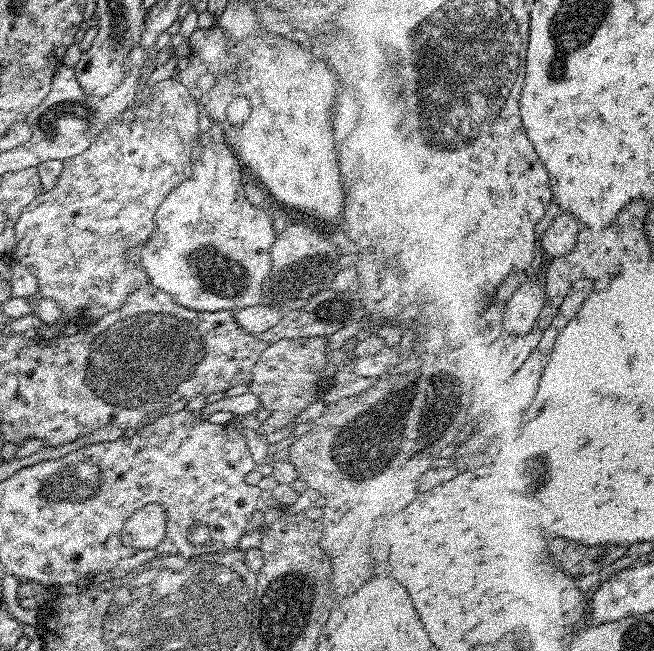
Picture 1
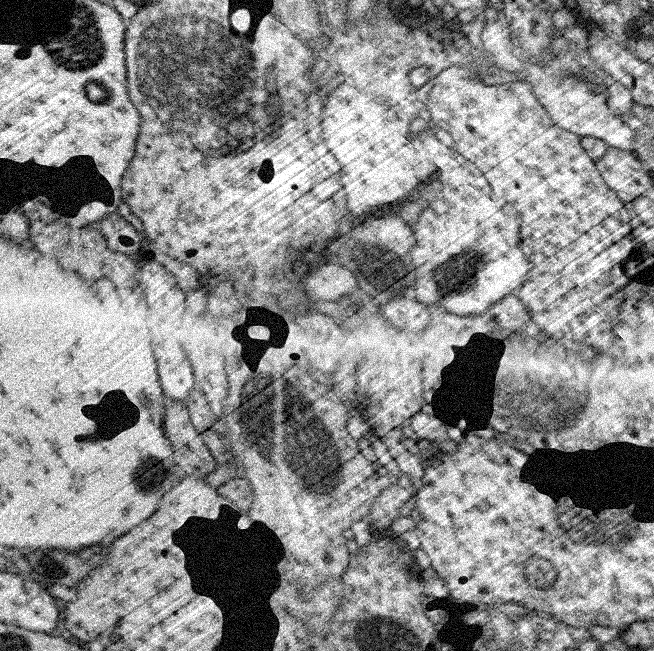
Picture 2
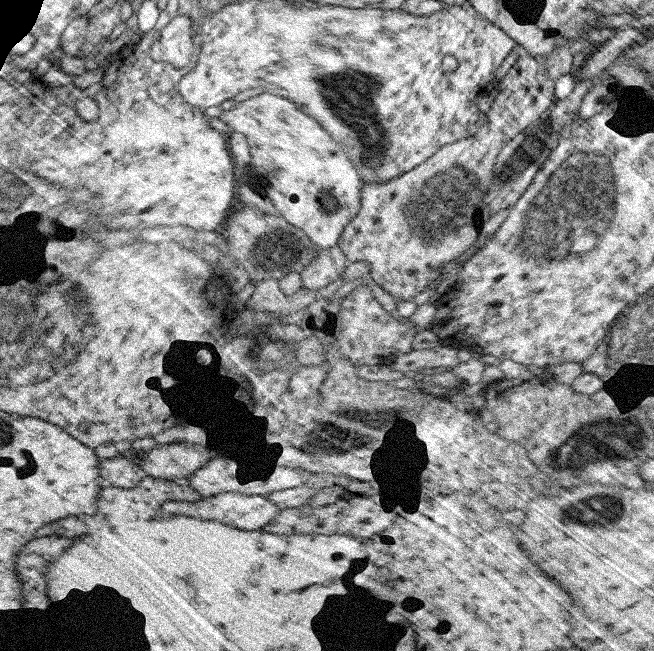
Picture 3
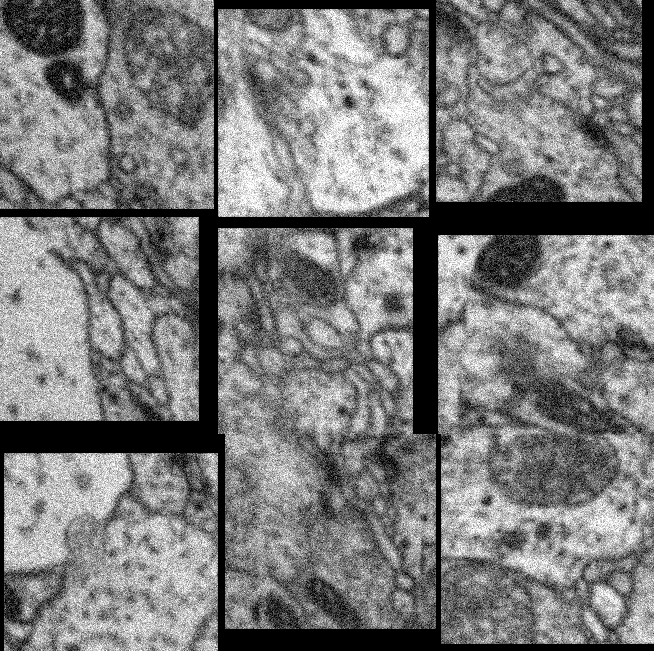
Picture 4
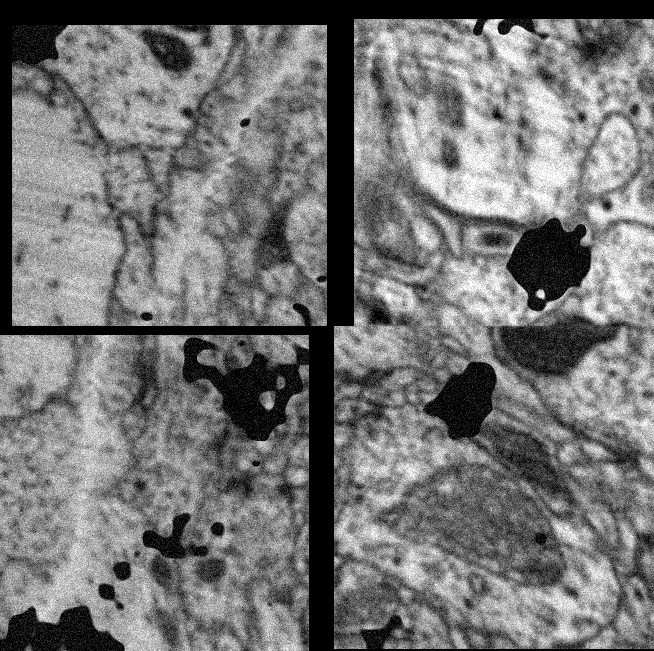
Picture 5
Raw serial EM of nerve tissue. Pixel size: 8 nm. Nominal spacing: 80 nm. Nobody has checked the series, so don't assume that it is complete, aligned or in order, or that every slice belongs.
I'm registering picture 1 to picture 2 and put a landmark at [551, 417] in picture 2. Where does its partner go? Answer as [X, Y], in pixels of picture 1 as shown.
[121, 390]

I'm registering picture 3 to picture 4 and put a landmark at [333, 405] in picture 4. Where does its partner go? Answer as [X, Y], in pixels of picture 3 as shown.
[364, 323]

